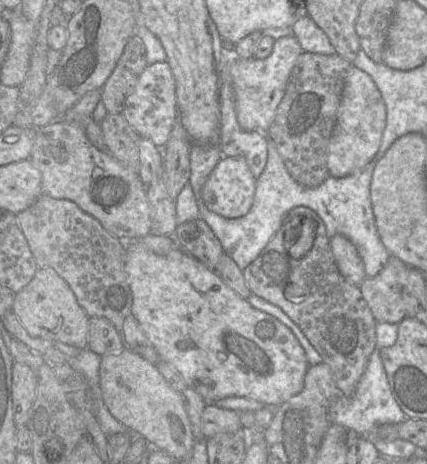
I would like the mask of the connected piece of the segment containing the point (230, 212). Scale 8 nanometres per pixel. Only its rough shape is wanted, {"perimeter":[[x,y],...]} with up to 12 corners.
{"perimeter":[[223,156],[205,181],[206,207],[226,218],[250,210],[256,178]]}

